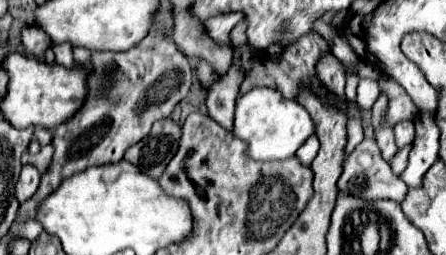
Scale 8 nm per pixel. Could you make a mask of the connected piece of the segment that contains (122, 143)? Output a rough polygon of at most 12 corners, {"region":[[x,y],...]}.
{"region":[[155,25],[93,53],[89,95],[53,131],[53,159],[17,221],[63,179],[123,159],[191,87]]}

